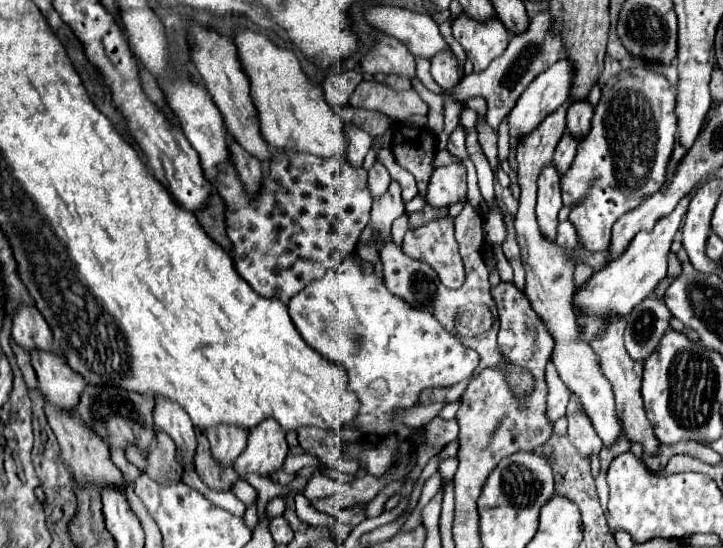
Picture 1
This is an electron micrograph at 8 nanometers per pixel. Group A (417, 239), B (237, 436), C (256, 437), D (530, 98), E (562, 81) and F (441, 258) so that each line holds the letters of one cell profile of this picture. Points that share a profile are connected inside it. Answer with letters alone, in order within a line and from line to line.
A F
B
C
D E

